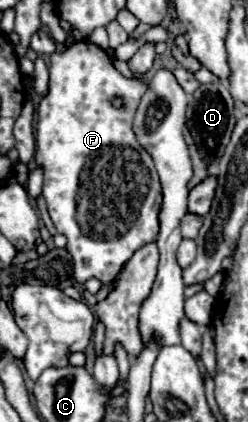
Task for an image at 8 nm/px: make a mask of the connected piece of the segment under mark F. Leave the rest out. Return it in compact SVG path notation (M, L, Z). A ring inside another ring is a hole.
M76 41L72 43L64 53L52 53L50 57L50 81L48 81L48 93L40 99L38 105L38 129L36 129L36 163L44 167L44 187L42 187L42 195L46 197L48 203L48 213L58 229L58 233L66 235L68 245L66 249L72 253L74 259L74 277L78 283L84 283L92 277L96 277L102 283L112 283L114 277L120 273L122 265L132 257L132 253L136 249L140 249L142 245L150 243L156 239L156 231L160 229L158 223L158 211L160 211L160 179L156 175L156 167L152 163L152 157L148 155L148 151L144 151L144 147L140 147L140 143L136 143L134 131L132 131L132 119L134 113L138 109L138 103L146 91L146 83L140 77L124 77L122 73L116 71L116 67L112 65L112 59L108 57L108 53L104 49L100 49L98 45L90 43L90 41ZM120 97L122 105L114 107L112 99Z

